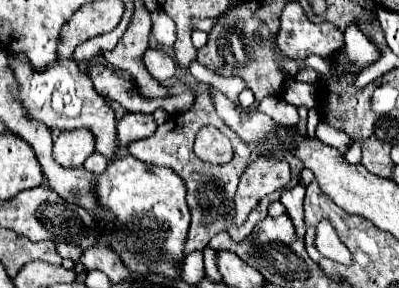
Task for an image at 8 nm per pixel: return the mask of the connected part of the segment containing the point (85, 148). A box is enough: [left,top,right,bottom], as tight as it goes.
[53,127,95,167]

